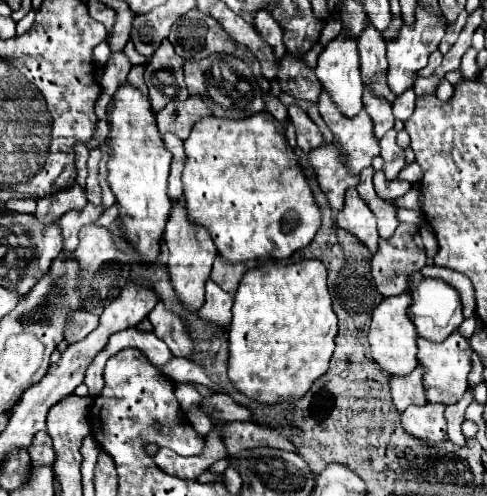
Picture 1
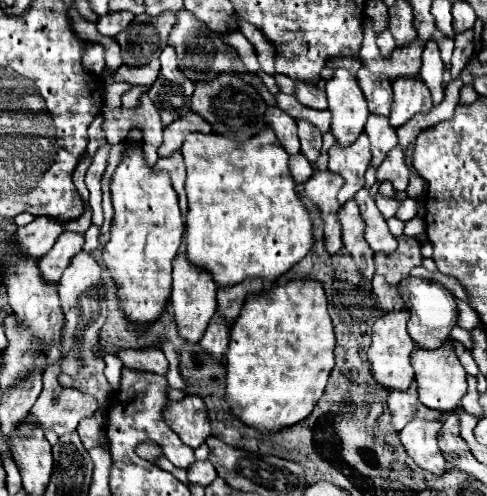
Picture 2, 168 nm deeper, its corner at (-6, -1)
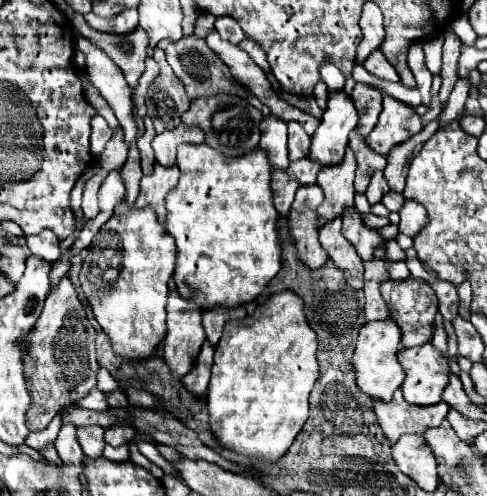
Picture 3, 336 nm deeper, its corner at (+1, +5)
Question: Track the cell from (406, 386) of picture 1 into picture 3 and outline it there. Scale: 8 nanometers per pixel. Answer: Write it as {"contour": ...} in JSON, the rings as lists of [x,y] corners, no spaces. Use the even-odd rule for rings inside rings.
{"contour":[[[401,390],[395,392],[391,402],[375,402],[375,414],[381,430],[389,438],[389,442],[395,442],[401,434],[413,432],[423,434],[429,428],[435,428],[443,422],[443,418],[449,412],[447,404],[435,404],[435,406],[415,406],[405,402]]]}

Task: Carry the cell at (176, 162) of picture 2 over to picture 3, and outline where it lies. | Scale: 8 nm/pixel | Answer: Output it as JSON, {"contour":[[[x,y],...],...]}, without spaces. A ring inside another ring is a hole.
{"contour":[[[155,164],[153,174],[141,178],[141,192],[135,206],[153,206],[159,220],[165,220],[165,198],[179,180],[177,166]]]}

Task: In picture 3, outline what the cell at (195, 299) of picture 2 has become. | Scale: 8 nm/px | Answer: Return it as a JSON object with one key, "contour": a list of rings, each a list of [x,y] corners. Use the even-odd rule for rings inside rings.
{"contour":[[[171,288],[167,300],[167,336],[163,340],[163,356],[177,378],[183,378],[189,372],[203,342],[205,332],[201,326],[201,310],[197,310],[189,298],[181,298],[177,288]]]}

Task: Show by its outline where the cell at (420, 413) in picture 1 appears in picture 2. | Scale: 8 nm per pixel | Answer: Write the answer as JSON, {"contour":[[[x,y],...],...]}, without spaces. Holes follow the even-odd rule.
{"contour":[[[412,420],[402,432],[400,442],[408,456],[426,472],[442,476],[446,472],[444,456],[440,456],[440,448],[436,444],[436,436],[440,430],[440,422]]]}

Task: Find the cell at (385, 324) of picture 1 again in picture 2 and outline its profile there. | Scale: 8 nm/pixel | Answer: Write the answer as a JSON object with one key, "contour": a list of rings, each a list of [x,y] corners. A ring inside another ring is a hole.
{"contour":[[[408,310],[400,312],[388,312],[380,316],[372,326],[372,346],[368,350],[368,362],[370,362],[370,374],[374,376],[376,384],[386,390],[408,390],[412,376],[412,364],[410,364],[410,352],[416,348],[414,340],[406,332],[408,322]]]}

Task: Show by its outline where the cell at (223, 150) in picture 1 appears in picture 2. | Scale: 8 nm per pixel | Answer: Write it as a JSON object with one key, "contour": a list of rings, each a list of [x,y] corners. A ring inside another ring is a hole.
{"contour":[[[270,128],[244,144],[236,144],[232,138],[220,134],[192,134],[186,136],[182,154],[188,168],[186,256],[190,264],[206,270],[218,288],[240,284],[246,278],[276,280],[308,254],[312,248],[312,222],[296,196],[288,168],[290,156],[280,148],[280,142]]]}

